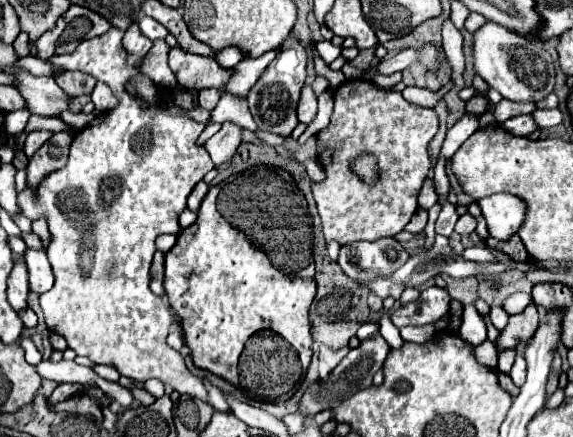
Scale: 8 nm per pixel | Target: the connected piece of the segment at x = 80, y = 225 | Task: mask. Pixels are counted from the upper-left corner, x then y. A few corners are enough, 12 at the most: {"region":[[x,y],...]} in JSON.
{"region":[[124,31],[50,65],[118,105],[76,131],[66,167],[18,193],[46,219],[48,329],[94,363],[206,401],[148,287],[214,169]]}

